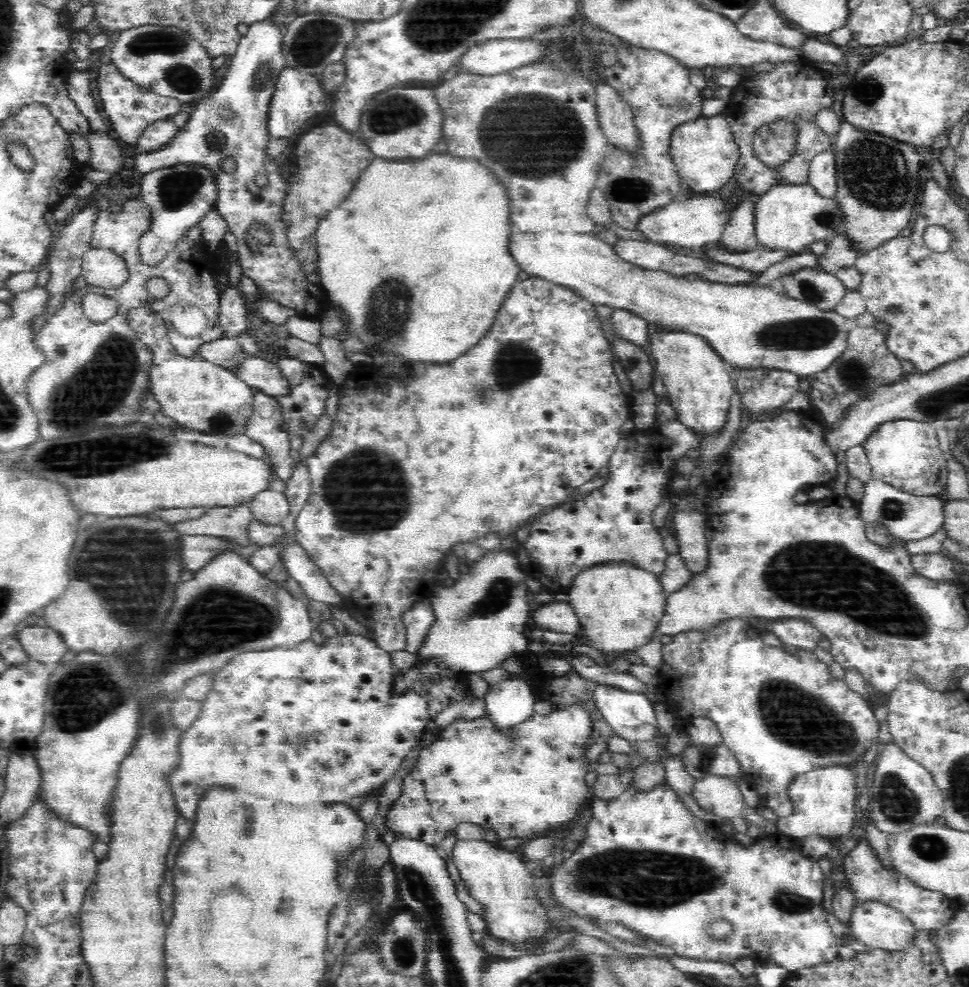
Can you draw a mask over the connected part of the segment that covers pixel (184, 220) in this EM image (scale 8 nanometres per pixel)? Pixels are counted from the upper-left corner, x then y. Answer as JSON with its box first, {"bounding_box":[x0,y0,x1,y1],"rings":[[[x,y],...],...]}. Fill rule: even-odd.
{"bounding_box":[138,165,216,264],"rings":[[[180,165],[160,169],[143,176],[140,188],[142,203],[150,211],[150,224],[139,240],[138,249],[144,264],[158,264],[180,241],[187,238],[188,231],[196,226],[216,204],[216,183],[210,171],[202,167]]]}

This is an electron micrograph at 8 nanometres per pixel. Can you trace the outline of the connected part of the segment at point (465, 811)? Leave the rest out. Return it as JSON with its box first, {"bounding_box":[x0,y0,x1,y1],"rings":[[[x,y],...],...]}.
{"bounding_box":[382,700,594,847],"rings":[[[574,700],[572,704],[562,706],[562,708],[550,709],[549,714],[546,715],[535,712],[532,716],[528,716],[524,722],[518,722],[518,724],[508,726],[508,728],[502,728],[499,724],[496,724],[488,712],[484,716],[472,718],[472,720],[456,718],[454,722],[445,725],[438,735],[431,737],[430,741],[423,746],[418,762],[408,772],[408,776],[404,776],[404,780],[402,780],[400,798],[396,799],[396,802],[392,804],[392,808],[386,812],[386,816],[382,820],[384,828],[394,834],[394,840],[418,841],[428,845],[428,847],[438,846],[447,836],[454,835],[454,830],[458,828],[458,824],[464,824],[464,822],[466,824],[476,824],[482,830],[492,830],[492,832],[498,834],[500,840],[514,840],[514,838],[526,840],[522,844],[538,837],[558,833],[562,824],[572,822],[572,819],[575,822],[575,819],[588,814],[590,811],[590,802],[594,798],[592,789],[588,788],[588,784],[586,784],[586,774],[592,770],[587,759],[588,748],[592,744],[590,736],[592,736],[592,718],[584,709],[582,702],[577,702],[577,700]]]}

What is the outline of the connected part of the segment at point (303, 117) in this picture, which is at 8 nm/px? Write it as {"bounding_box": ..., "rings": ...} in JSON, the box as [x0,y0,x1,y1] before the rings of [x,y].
{"bounding_box":[268,67,326,138],"rings":[[[286,67],[280,73],[270,107],[268,121],[270,136],[286,138],[294,136],[296,132],[300,134],[304,126],[314,122],[324,112],[326,112],[326,98],[324,98],[324,90],[320,90],[316,76]]]}

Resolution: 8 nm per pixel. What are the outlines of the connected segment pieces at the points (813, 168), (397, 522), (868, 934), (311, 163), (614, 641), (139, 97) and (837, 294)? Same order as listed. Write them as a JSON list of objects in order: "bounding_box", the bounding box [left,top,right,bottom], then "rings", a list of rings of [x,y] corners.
[{"bounding_box":[808,151,837,199],"rings":[[[833,151],[817,154],[810,162],[808,185],[817,196],[834,199],[837,191],[835,177],[835,158]]]},{"bounding_box":[293,277,631,653],"rings":[[[538,277],[516,281],[498,308],[490,330],[486,330],[484,338],[476,340],[476,344],[470,346],[466,354],[446,364],[420,360],[410,362],[404,378],[386,378],[386,386],[378,386],[384,398],[339,392],[338,412],[332,420],[331,432],[316,453],[308,458],[310,494],[296,516],[293,542],[306,551],[322,571],[330,587],[340,595],[340,606],[350,611],[364,610],[370,614],[374,626],[372,640],[382,650],[389,653],[393,650],[404,650],[406,631],[403,616],[414,606],[416,600],[412,596],[412,576],[408,576],[408,570],[412,570],[410,566],[416,566],[416,570],[430,570],[430,562],[440,562],[457,544],[469,543],[492,533],[504,535],[511,529],[527,525],[529,518],[540,514],[542,510],[546,511],[570,501],[579,486],[598,476],[598,472],[609,465],[621,439],[620,428],[631,420],[631,404],[629,395],[624,394],[614,372],[612,349],[606,343],[607,336],[600,324],[594,306],[574,291]]]},{"bounding_box":[849,902,918,953],"rings":[[[870,902],[854,910],[849,936],[862,942],[870,951],[899,953],[910,951],[916,946],[918,930],[900,912],[884,904]]]},{"bounding_box":[281,122,374,282],"rings":[[[333,122],[311,129],[298,138],[296,144],[298,172],[288,177],[288,196],[281,221],[286,227],[287,237],[296,258],[310,282],[320,282],[318,245],[315,237],[319,222],[322,218],[326,218],[331,210],[338,207],[340,202],[346,200],[358,176],[370,164],[370,158],[374,157],[362,140],[352,135],[348,136],[348,132],[342,131]]]},{"bounding_box":[568,563,667,669],"rings":[[[608,563],[592,567],[576,576],[568,590],[569,603],[580,621],[582,634],[590,648],[602,652],[608,667],[624,669],[630,665],[624,656],[634,654],[656,638],[655,630],[665,613],[667,596],[658,577],[630,565]]]},{"bounding_box":[95,61,182,145],"rings":[[[112,61],[107,64],[97,62],[97,65],[98,71],[96,71],[95,78],[98,82],[98,94],[104,105],[104,112],[113,128],[112,134],[120,142],[135,145],[139,135],[144,132],[147,126],[164,119],[170,120],[182,110],[182,101],[158,94],[141,84],[136,84],[124,76]]]},{"bounding_box":[777,267,849,311],"rings":[[[804,267],[777,280],[778,288],[790,298],[833,311],[849,291],[833,274],[820,268]]]}]

